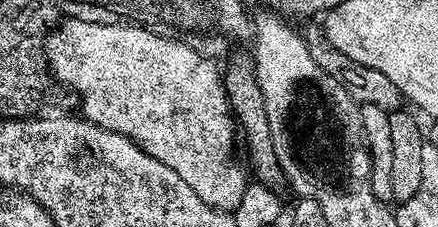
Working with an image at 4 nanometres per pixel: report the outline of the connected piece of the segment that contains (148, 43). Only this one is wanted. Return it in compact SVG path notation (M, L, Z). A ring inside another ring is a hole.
M77 17L61 20L60 24L48 34L48 39L44 42L44 52L48 58L48 68L52 76L76 94L81 106L84 104L82 113L87 120L92 121L95 125L100 125L103 129L110 129L113 133L120 133L123 137L130 138L154 159L166 163L166 167L170 167L170 171L178 171L178 175L182 175L182 179L186 179L187 185L193 189L194 195L198 195L198 199L202 199L202 203L225 211L235 211L238 208L246 186L244 173L236 166L236 161L232 158L232 144L235 141L237 144L238 141L238 125L234 120L232 108L228 106L228 96L224 90L221 70L218 65L216 69L215 63L212 62L215 60L205 59L201 50L193 49L191 45L182 41L158 39L158 37L149 36L148 33L136 32L134 28L127 25L90 23Z

